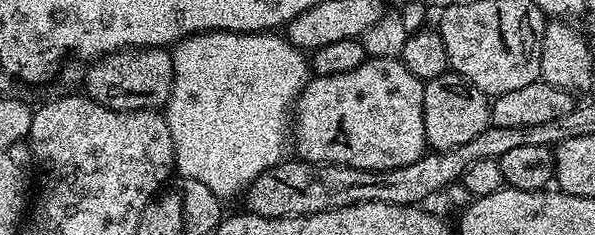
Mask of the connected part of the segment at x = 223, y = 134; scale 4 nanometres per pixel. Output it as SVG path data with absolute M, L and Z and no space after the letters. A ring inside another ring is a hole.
M202 31L199 35L188 35L186 39L180 39L174 44L171 51L173 61L173 89L171 96L165 104L165 118L169 125L169 133L173 137L173 149L175 150L175 171L183 179L201 181L201 185L207 186L220 201L228 201L235 194L246 192L251 183L261 174L284 162L286 151L289 151L289 132L293 127L293 108L295 100L303 91L309 78L309 59L304 52L279 33L266 31L250 31L249 33L233 33L232 31Z

